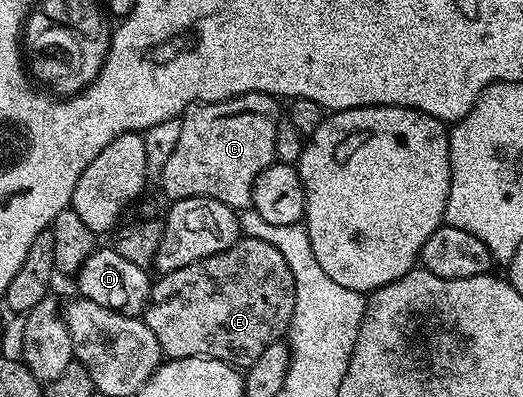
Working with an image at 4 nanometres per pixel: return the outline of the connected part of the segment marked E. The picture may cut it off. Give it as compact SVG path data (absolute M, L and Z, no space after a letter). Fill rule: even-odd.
M244 236L237 240L234 246L222 250L210 258L194 262L190 266L182 266L182 270L165 272L159 279L160 281L157 284L155 281L151 285L148 293L148 306L142 313L142 319L146 326L150 326L150 330L154 330L154 338L158 338L158 346L161 353L168 360L181 360L182 358L201 356L211 360L220 360L224 364L231 364L233 366L247 366L256 361L258 354L262 354L262 350L266 350L266 346L277 343L287 333L288 327L292 324L294 298L296 297L294 274L290 274L290 266L286 262L286 258L282 258L282 250L278 250L278 246L270 246L270 242L262 242L253 236Z

